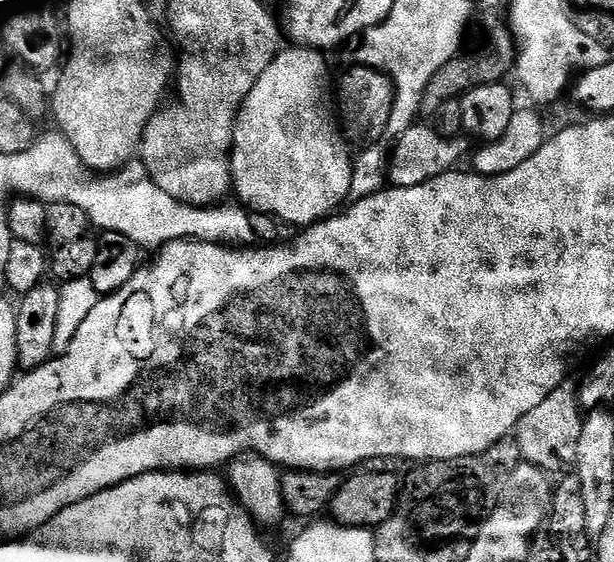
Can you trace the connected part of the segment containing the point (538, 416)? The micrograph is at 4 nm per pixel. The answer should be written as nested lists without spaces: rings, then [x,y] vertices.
[[[562,387],[551,391],[539,407],[527,411],[515,430],[515,440],[522,458],[528,464],[546,471],[561,469],[564,465],[572,466],[575,462],[575,451],[579,451],[579,431],[583,420],[583,408],[578,394]]]

